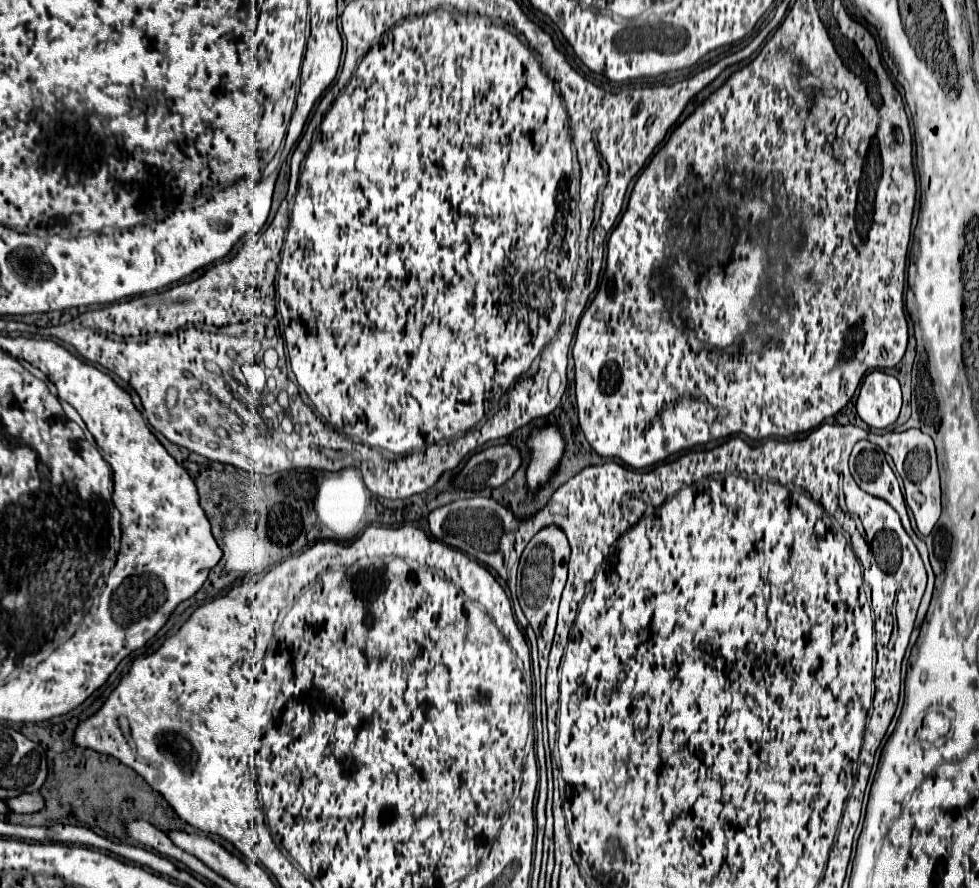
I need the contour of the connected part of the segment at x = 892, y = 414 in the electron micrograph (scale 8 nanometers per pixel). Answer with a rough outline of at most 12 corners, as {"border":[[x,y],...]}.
{"border":[[873,370],[857,398],[859,418],[891,426],[901,410],[895,376]]}

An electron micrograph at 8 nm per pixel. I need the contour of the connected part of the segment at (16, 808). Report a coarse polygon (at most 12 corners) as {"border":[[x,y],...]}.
{"border":[[21,794],[7,804],[15,814],[33,814],[45,806],[41,794]]}

